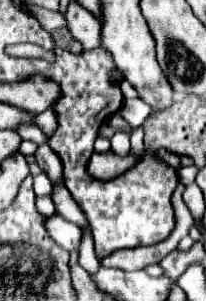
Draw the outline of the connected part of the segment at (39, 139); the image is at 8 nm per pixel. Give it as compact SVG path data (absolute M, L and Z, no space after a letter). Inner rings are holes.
M23 126L23 130L17 130L21 134L23 140L31 140L35 144L47 144L49 142L49 134L45 134L41 128L37 126Z

